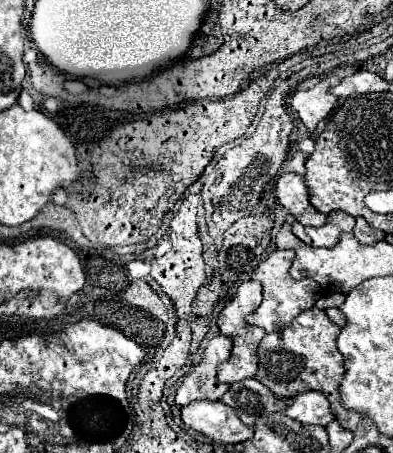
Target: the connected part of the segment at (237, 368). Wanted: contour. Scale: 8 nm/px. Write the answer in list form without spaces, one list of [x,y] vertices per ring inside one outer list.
[[[248,280],[244,284],[240,284],[236,296],[232,298],[232,302],[220,312],[220,318],[218,318],[218,328],[224,336],[230,336],[234,346],[232,346],[232,354],[228,358],[228,362],[220,364],[218,368],[218,380],[220,382],[226,382],[226,384],[234,384],[234,382],[240,382],[244,378],[252,378],[254,372],[256,372],[256,348],[258,348],[258,342],[264,338],[264,330],[262,328],[256,328],[256,326],[250,326],[244,318],[248,314],[252,314],[262,302],[262,286],[260,282],[254,282],[254,280]]]

